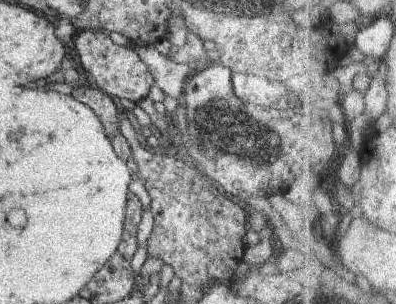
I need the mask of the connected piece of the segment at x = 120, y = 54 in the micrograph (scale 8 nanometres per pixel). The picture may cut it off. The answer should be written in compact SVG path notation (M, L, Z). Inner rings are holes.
M91 30L80 31L74 43L77 61L73 77L89 82L115 101L126 99L136 103L149 95L154 79L133 47L114 44L105 32Z

